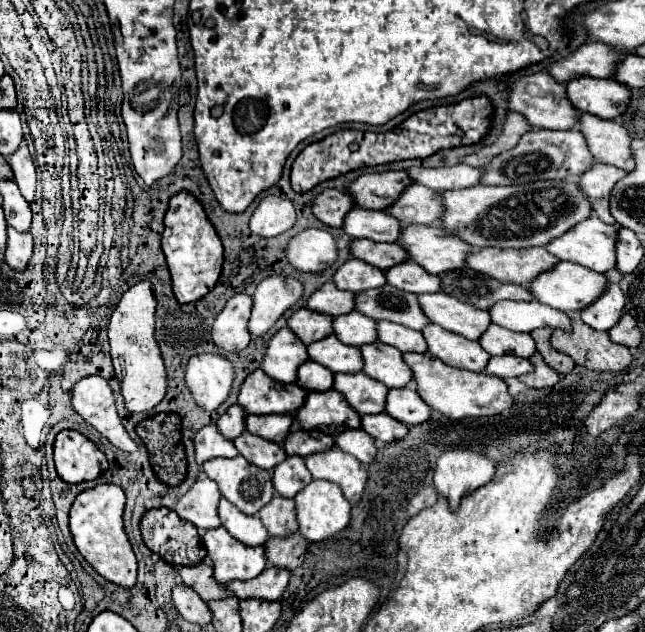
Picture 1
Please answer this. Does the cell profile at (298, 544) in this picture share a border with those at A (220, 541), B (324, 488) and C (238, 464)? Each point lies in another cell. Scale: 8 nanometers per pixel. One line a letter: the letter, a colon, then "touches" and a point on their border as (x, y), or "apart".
A: touches (265, 555)
B: touches (304, 536)
C: apart

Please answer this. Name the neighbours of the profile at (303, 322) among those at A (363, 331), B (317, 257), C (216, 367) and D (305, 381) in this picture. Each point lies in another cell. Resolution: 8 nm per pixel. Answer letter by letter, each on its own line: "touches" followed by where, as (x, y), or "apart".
A: touches (332, 325)
B: apart
C: apart
D: apart

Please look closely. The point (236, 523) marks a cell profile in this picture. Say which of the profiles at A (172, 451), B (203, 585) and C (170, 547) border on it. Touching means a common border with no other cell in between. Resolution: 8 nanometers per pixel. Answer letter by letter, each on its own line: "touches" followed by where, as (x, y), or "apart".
A: apart
B: apart
C: apart

